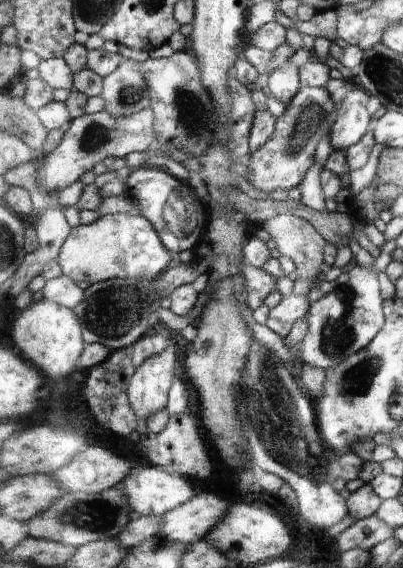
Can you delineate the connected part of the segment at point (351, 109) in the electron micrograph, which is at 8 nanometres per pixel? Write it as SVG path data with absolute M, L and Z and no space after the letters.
M349 90L347 100L339 110L339 120L333 128L333 144L337 150L351 148L353 144L361 142L369 130L373 130L369 128L369 124L373 124L373 118L367 108L369 100L371 96L363 90Z

